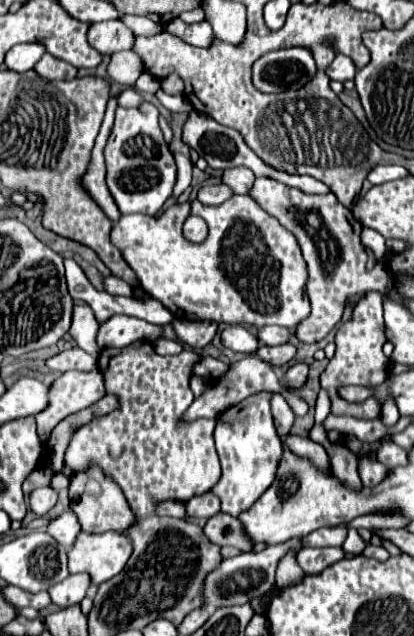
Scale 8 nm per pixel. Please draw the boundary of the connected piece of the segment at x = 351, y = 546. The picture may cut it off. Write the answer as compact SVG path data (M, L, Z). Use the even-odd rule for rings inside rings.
M348 528L348 538L346 538L346 542L342 544L342 548L344 548L344 552L346 552L346 554L358 556L358 554L362 554L362 552L364 552L366 542L358 536L358 532L356 532L354 528Z

